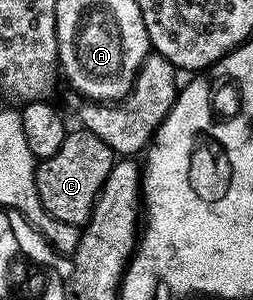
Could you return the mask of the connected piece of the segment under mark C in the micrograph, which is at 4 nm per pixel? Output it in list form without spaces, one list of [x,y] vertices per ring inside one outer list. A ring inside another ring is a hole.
[[[86,130],[68,131],[65,142],[61,142],[61,150],[47,160],[39,160],[35,165],[35,181],[37,182],[37,198],[41,198],[41,206],[53,218],[66,224],[86,224],[91,217],[93,206],[101,194],[101,186],[105,186],[105,178],[109,178],[109,170],[113,170],[117,154],[97,134]]]

